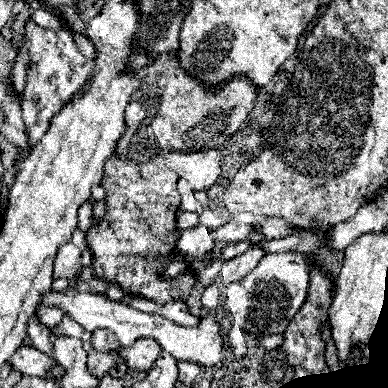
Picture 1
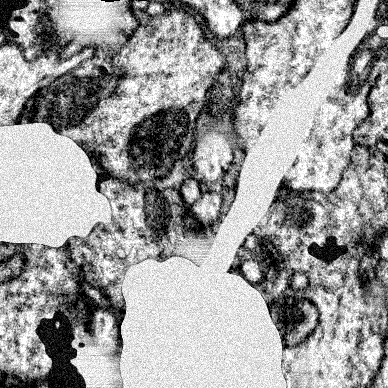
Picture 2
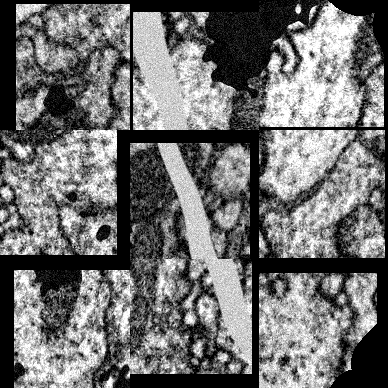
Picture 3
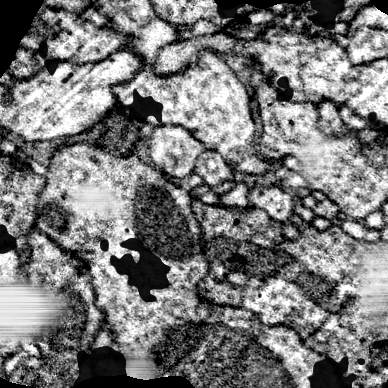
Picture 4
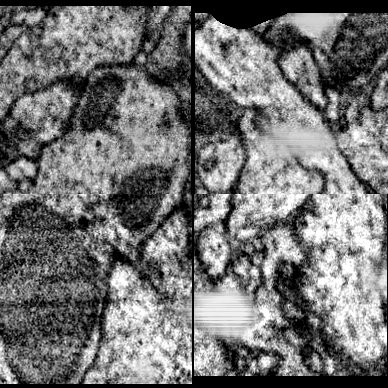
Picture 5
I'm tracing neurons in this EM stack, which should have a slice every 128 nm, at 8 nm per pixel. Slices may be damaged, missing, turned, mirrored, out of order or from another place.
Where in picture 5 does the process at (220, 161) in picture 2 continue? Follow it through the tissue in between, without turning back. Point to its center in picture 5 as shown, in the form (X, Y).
(219, 165)

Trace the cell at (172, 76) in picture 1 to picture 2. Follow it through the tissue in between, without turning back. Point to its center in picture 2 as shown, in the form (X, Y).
(137, 243)

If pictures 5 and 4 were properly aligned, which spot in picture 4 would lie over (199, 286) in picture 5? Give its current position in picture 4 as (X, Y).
(292, 229)

